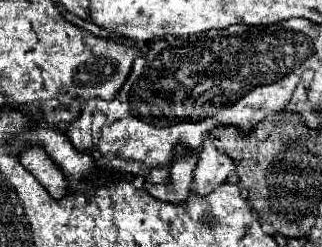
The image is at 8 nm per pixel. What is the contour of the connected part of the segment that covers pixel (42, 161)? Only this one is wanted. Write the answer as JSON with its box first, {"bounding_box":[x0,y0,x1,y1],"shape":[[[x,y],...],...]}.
{"bounding_box":[20,150,66,198],"shape":[[[26,150],[20,154],[20,162],[54,198],[62,198],[62,194],[66,194],[66,180],[62,178],[62,172],[52,164],[44,150]]]}

